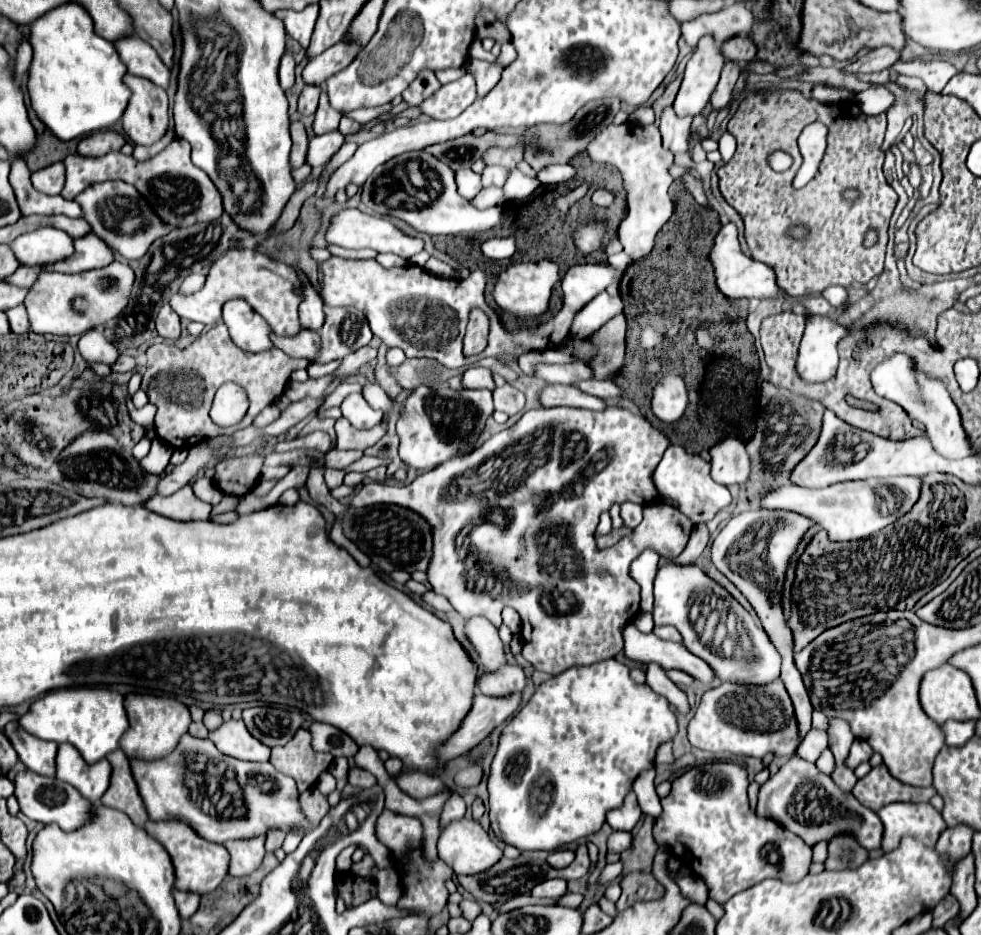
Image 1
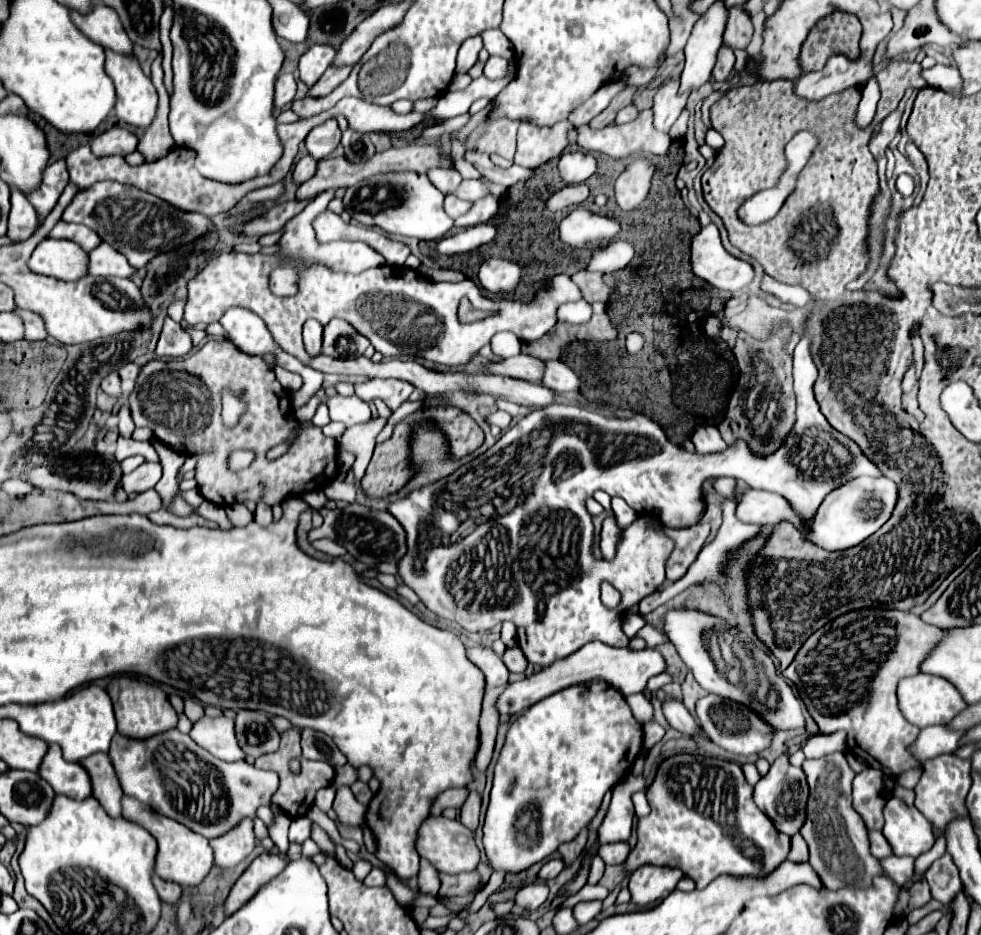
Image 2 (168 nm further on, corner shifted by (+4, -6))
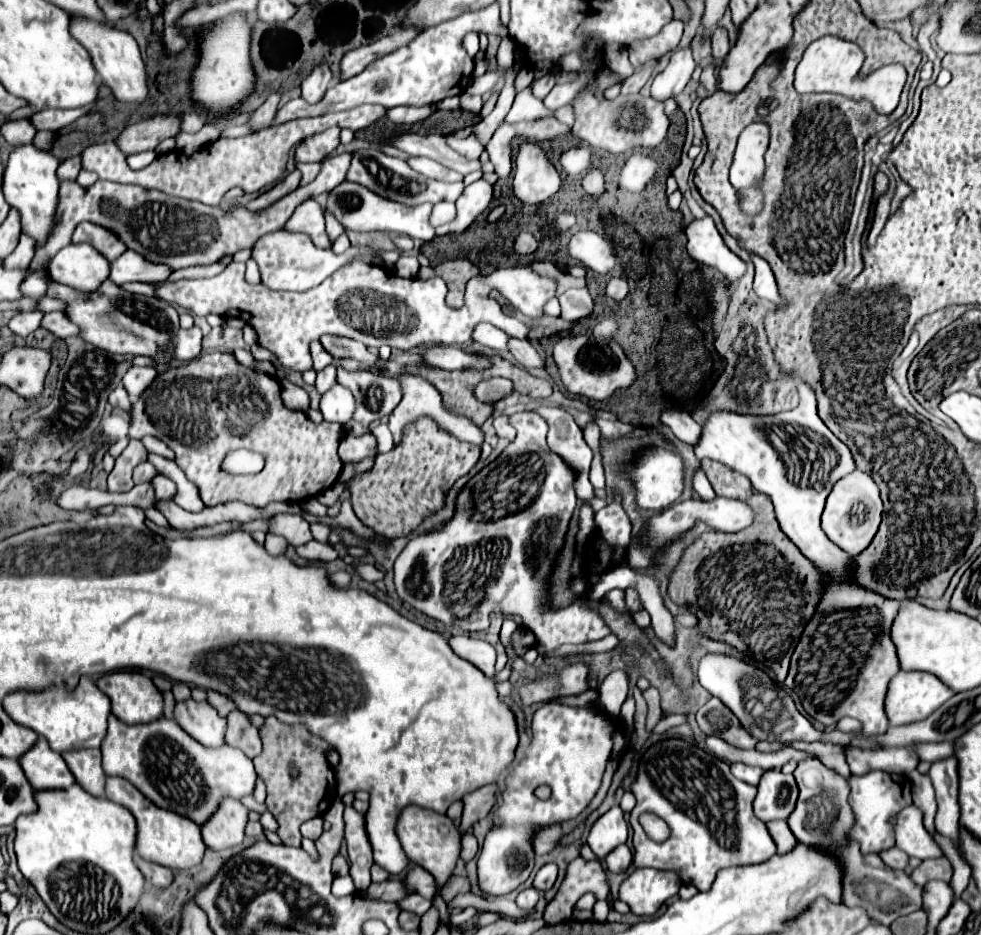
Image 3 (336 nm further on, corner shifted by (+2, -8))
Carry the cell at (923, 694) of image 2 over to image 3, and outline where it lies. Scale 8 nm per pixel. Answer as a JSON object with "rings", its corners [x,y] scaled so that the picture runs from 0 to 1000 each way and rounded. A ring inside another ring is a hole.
{"rings":[[[916,718],[906,730],[906,739],[904,739],[904,748],[902,748],[902,760],[904,760],[908,775],[927,775],[927,773],[935,773],[939,769],[945,769],[951,760],[955,760],[955,756],[959,756],[971,743],[973,741],[959,726],[955,726],[949,720]]]}

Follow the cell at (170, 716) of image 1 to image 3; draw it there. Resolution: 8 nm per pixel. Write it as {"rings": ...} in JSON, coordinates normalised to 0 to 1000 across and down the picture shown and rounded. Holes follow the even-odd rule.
{"rings":[[[117,718],[101,724],[99,735],[113,748],[113,763],[129,773],[154,773],[166,767],[166,743],[156,728],[138,718]]]}

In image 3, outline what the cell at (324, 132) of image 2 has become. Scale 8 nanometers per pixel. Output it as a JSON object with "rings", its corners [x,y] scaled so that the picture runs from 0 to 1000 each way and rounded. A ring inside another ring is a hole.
{"rings":[[[337,136],[335,140],[309,149],[301,161],[301,172],[305,174],[329,172],[333,166],[337,166],[344,159],[344,155],[346,155],[346,138]]]}

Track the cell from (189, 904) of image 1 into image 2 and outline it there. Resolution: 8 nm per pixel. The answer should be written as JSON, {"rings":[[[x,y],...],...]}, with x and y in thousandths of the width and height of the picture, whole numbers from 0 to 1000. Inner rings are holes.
{"rings":[[[156,936],[156,949],[158,949],[160,957],[164,959],[164,964],[168,964],[168,966],[178,966],[185,959],[185,949],[182,947],[178,947],[176,942],[166,942],[160,936]]]}

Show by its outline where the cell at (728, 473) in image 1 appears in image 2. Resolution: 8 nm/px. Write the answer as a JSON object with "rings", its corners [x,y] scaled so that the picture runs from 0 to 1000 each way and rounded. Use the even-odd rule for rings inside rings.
{"rings":[[[725,455],[708,457],[704,472],[706,472],[710,484],[731,484],[731,482],[737,482],[741,478],[741,474],[735,470],[733,461]]]}

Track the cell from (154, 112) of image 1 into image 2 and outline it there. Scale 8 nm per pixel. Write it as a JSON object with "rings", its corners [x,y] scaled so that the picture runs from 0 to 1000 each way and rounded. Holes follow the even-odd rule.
{"rings":[[[107,52],[107,76],[117,91],[117,99],[119,99],[117,121],[119,121],[119,125],[131,134],[150,138],[158,125],[158,119],[160,119],[160,97],[158,97],[154,84],[146,78],[140,61],[136,61],[136,59],[131,61],[131,59],[115,57],[113,52]]]}

